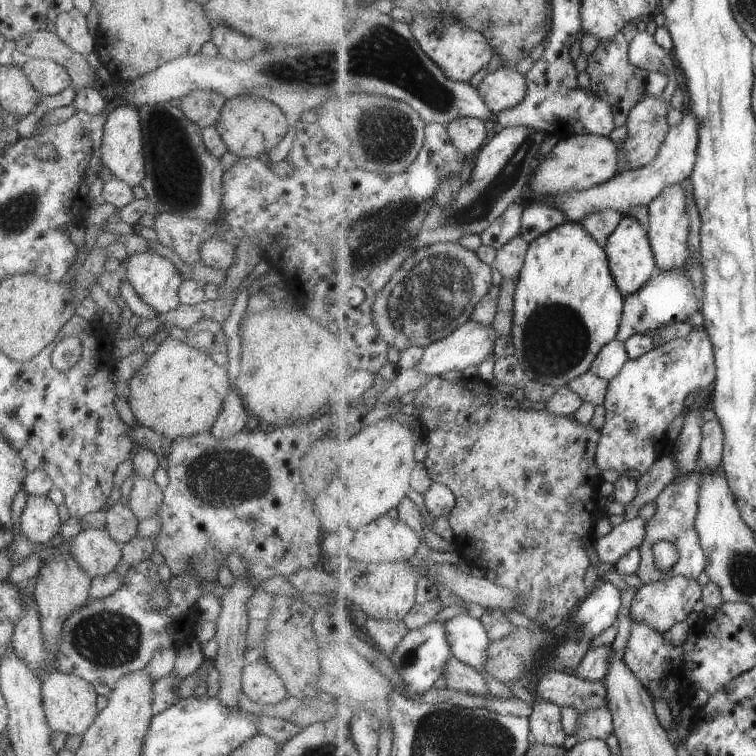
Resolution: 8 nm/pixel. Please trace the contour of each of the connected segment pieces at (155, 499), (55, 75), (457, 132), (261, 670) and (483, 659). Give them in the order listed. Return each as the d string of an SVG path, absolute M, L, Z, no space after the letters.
M135 476L127 506L138 521L149 518L157 514L162 501L162 493L161 488L152 478Z
M27 58L19 67L41 96L57 94L70 85L67 70L52 60Z
M479 117L456 118L448 124L448 131L453 144L469 156L475 157L489 141L492 132L487 132L485 120Z
M263 659L244 663L241 691L261 707L277 704L288 697L283 681Z
M461 613L444 623L447 640L453 648L453 656L467 666L483 671L489 660L489 646L491 646L492 640L481 619Z

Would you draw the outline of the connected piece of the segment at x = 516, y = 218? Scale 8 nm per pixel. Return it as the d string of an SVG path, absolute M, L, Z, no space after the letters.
M520 202L509 206L501 218L498 218L483 234L480 234L483 245L489 245L498 251L507 242L511 242L519 232L522 232L523 212L525 208Z

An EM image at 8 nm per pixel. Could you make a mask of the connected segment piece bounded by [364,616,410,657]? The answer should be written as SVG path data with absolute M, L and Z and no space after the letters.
M371 616L367 618L364 628L368 637L376 644L376 648L382 649L387 657L395 654L395 648L410 631L404 620L375 620Z

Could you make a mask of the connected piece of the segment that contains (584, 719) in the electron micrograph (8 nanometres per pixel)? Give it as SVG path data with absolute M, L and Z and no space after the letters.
M609 706L580 713L577 738L607 740L615 732L614 716Z

